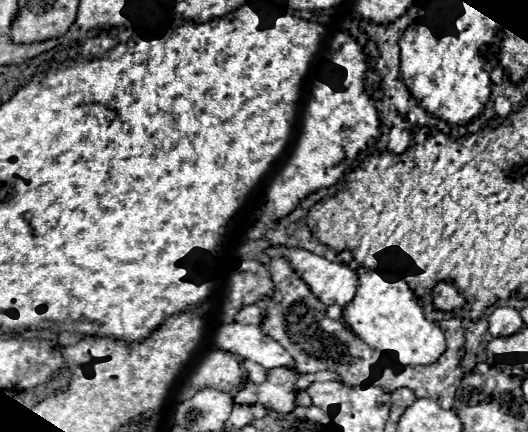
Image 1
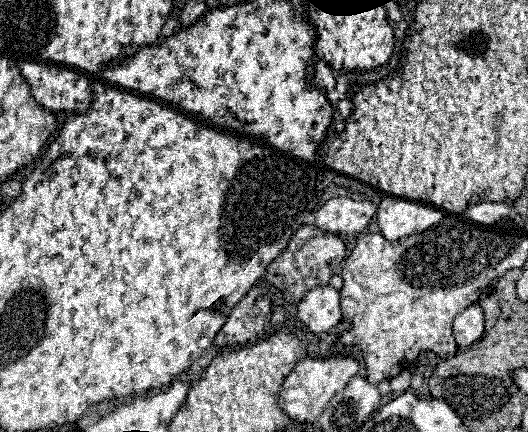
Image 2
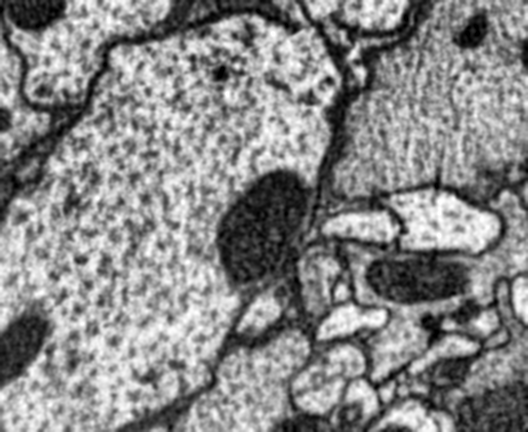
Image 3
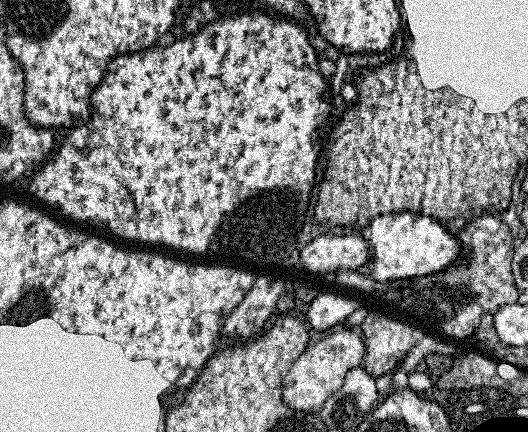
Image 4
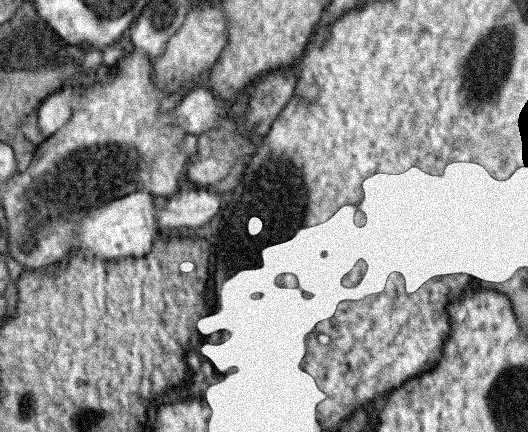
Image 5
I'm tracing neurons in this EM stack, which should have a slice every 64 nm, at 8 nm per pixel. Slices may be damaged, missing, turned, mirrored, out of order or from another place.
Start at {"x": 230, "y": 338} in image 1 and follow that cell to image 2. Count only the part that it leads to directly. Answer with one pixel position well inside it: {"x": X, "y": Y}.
{"x": 320, "y": 310}

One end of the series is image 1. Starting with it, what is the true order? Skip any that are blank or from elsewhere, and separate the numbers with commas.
1, 3, 4, 5, 2

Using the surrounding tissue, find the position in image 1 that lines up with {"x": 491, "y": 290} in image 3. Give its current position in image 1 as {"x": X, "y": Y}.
{"x": 390, "y": 397}

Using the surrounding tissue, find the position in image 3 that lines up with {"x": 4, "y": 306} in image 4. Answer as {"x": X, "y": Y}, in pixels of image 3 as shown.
{"x": 7, "y": 317}

